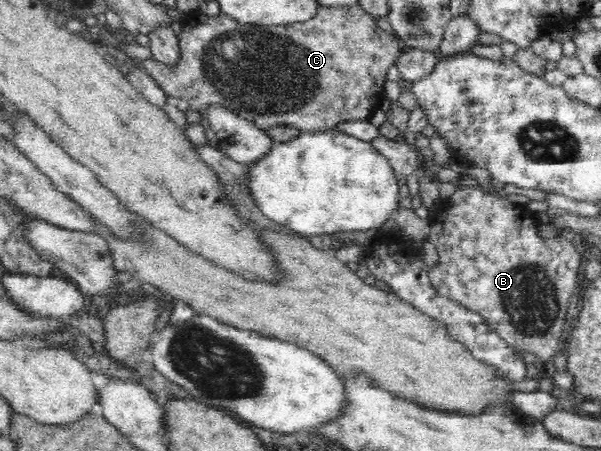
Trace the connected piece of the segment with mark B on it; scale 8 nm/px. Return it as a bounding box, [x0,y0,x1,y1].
[427,185,583,365]

